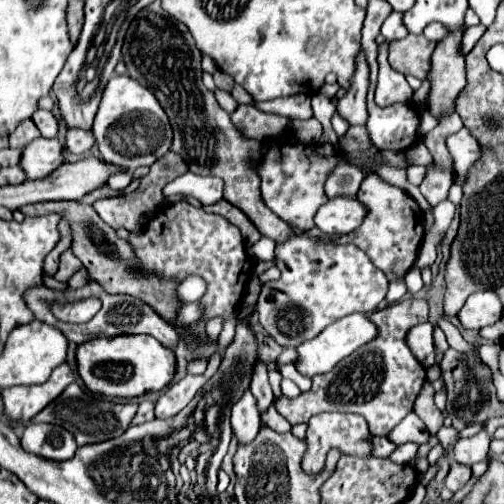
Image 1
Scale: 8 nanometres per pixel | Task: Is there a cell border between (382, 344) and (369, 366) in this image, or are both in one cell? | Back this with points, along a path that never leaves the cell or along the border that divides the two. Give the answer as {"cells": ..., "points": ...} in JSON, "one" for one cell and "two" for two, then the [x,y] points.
{"cells":"one","points":[[377,355]]}

